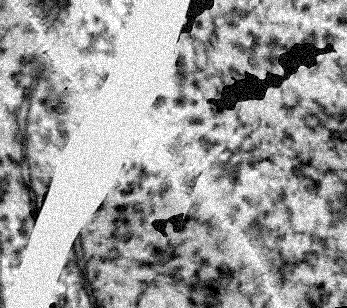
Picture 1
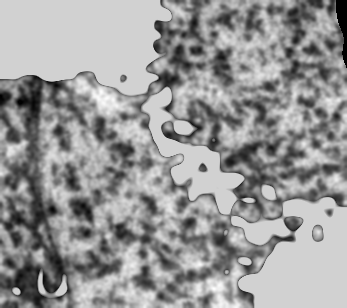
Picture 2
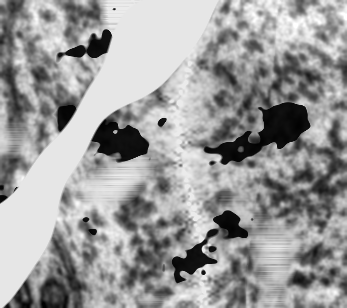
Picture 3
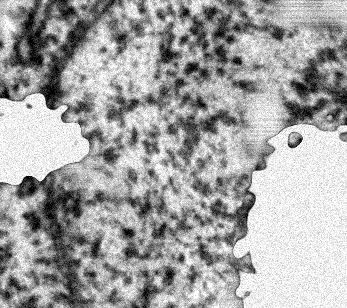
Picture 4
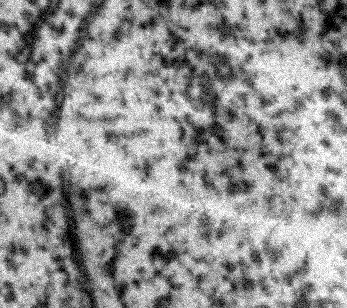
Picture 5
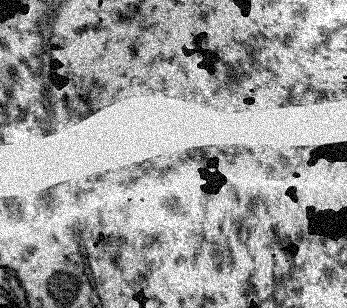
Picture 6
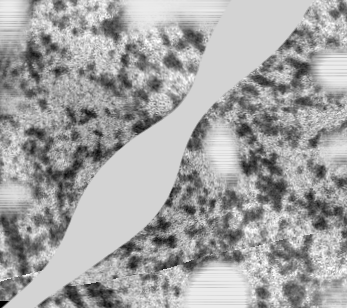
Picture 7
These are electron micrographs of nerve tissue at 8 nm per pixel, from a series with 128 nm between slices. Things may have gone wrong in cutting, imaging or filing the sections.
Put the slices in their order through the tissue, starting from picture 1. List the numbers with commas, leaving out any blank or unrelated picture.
1, 7, 4, 5, 2, 3, 6

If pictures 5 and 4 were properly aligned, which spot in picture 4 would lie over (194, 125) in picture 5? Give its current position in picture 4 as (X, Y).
(180, 119)

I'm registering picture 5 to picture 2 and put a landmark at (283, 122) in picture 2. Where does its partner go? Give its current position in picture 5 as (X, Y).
(303, 142)

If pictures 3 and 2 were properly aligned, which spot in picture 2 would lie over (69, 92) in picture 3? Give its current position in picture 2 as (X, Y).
(92, 114)

